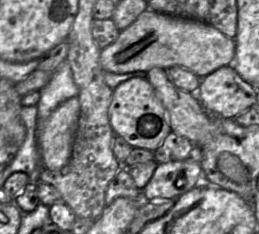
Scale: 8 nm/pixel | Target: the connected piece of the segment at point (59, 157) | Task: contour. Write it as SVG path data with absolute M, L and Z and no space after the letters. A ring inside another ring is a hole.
M72 97L60 104L48 118L38 120L36 140L44 168L60 171L68 164L79 114L79 99Z

